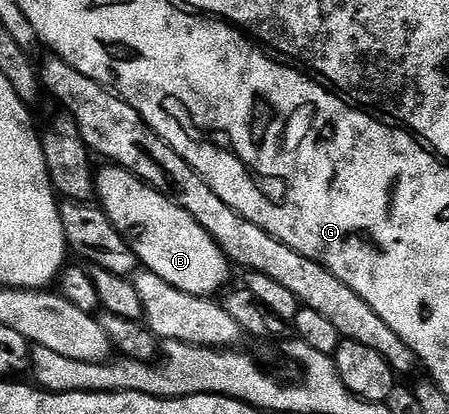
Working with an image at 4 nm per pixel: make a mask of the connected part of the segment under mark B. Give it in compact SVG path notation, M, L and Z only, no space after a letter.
M107 164L104 167L104 170L100 169L95 176L98 205L107 213L107 219L111 221L113 228L117 228L119 235L131 245L131 251L135 253L136 259L142 265L144 262L147 265L144 267L150 273L161 276L161 280L165 280L165 284L173 284L173 288L177 288L181 292L204 296L218 295L228 285L226 282L231 278L233 266L227 261L223 250L213 240L213 236L209 236L209 232L205 232L205 228L201 228L201 224L197 224L197 220L193 220L193 216L189 216L189 212L185 212L185 208L181 208L151 186L146 186L135 174L122 170L121 167L114 164Z

